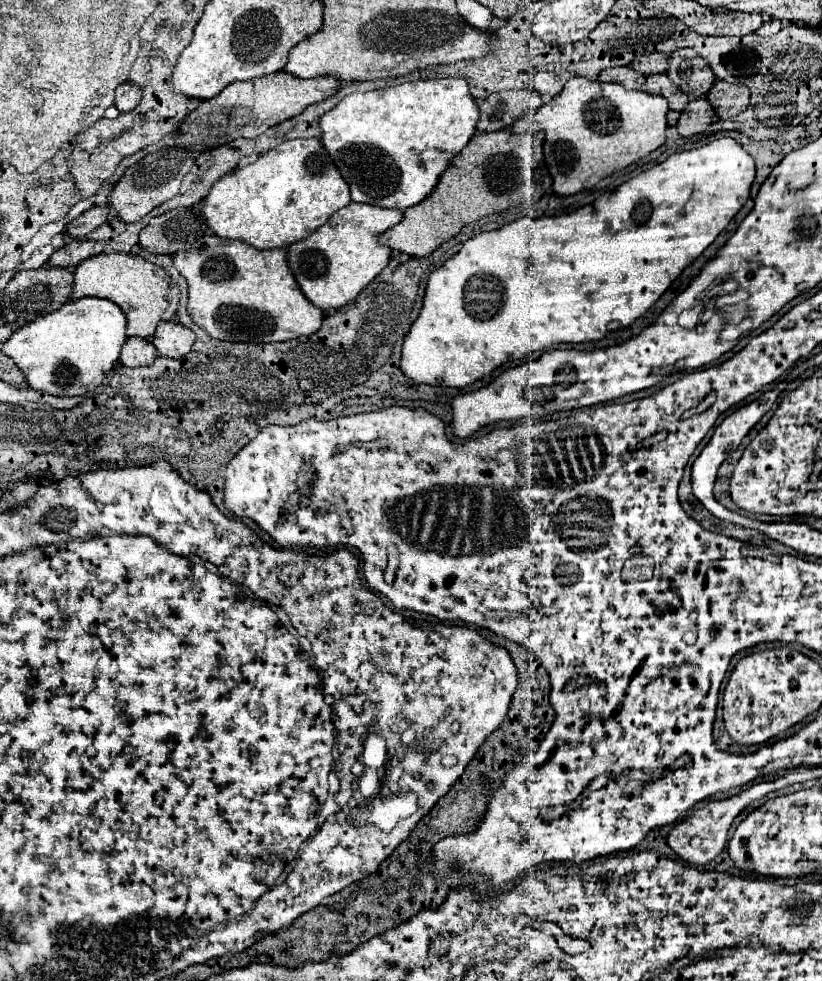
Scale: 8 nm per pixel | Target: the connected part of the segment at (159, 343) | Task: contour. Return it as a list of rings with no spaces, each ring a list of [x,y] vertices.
[[[159,322],[153,334],[153,344],[159,356],[181,358],[191,352],[195,342],[195,332],[175,322]]]

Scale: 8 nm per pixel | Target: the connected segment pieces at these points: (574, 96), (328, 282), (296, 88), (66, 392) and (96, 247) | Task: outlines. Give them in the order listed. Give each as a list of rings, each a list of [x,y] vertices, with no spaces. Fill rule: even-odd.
[[[571,78],[565,84],[563,92],[557,94],[549,104],[541,106],[535,114],[517,120],[517,124],[513,124],[513,132],[535,134],[543,130],[545,164],[549,164],[547,168],[553,176],[553,190],[557,194],[577,194],[657,150],[665,142],[667,112],[669,106],[663,96],[655,96],[641,90],[625,90],[621,84],[603,84],[589,78]]]
[[[351,202],[337,210],[309,238],[289,246],[289,268],[303,294],[319,308],[341,308],[351,302],[391,260],[391,248],[379,244],[379,234],[387,232],[403,218],[401,210],[387,210]]]
[[[287,72],[259,76],[253,80],[233,82],[225,86],[215,98],[203,100],[181,124],[177,146],[189,148],[191,152],[205,152],[223,146],[235,138],[257,138],[267,128],[285,122],[301,114],[307,106],[317,104],[333,96],[341,88],[341,80],[335,76],[321,78],[297,78]]]
[[[77,298],[73,302],[63,304],[59,310],[45,314],[25,324],[23,328],[15,330],[1,350],[17,362],[31,388],[55,396],[83,396],[85,392],[89,392],[89,388],[99,386],[105,378],[105,372],[109,372],[113,364],[119,360],[121,346],[127,340],[125,326],[127,326],[127,318],[115,302],[103,298]]]
[[[77,240],[77,242],[69,242],[67,246],[63,246],[63,248],[59,248],[53,256],[51,256],[51,260],[49,260],[49,264],[53,264],[53,266],[65,266],[65,268],[75,268],[79,262],[83,262],[83,260],[87,260],[87,258],[91,258],[91,256],[95,256],[95,254],[101,254],[105,250],[105,242],[101,242],[101,240]]]

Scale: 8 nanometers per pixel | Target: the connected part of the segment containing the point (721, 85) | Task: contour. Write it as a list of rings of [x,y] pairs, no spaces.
[[[717,80],[717,84],[713,84],[713,88],[709,90],[707,100],[713,104],[717,116],[721,120],[727,120],[741,114],[749,106],[749,96],[751,92],[747,86]]]

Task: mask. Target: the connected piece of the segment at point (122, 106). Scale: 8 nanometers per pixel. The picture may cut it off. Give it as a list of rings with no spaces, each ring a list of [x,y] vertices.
[[[125,82],[125,84],[119,84],[119,88],[115,90],[115,106],[119,112],[131,112],[139,106],[143,98],[143,92],[137,84],[131,84],[131,82]]]

